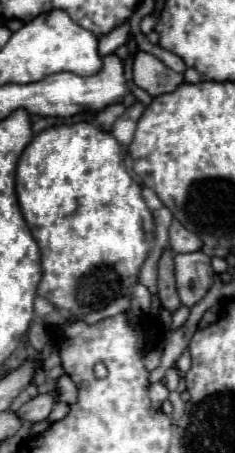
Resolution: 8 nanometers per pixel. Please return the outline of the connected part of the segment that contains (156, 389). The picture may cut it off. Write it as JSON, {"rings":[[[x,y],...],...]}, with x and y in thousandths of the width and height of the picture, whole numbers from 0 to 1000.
{"rings":[[[677,843],[634,857],[634,879],[643,879],[651,901],[677,901],[694,892],[694,883],[711,883],[711,874],[719,874],[719,861]]]}

